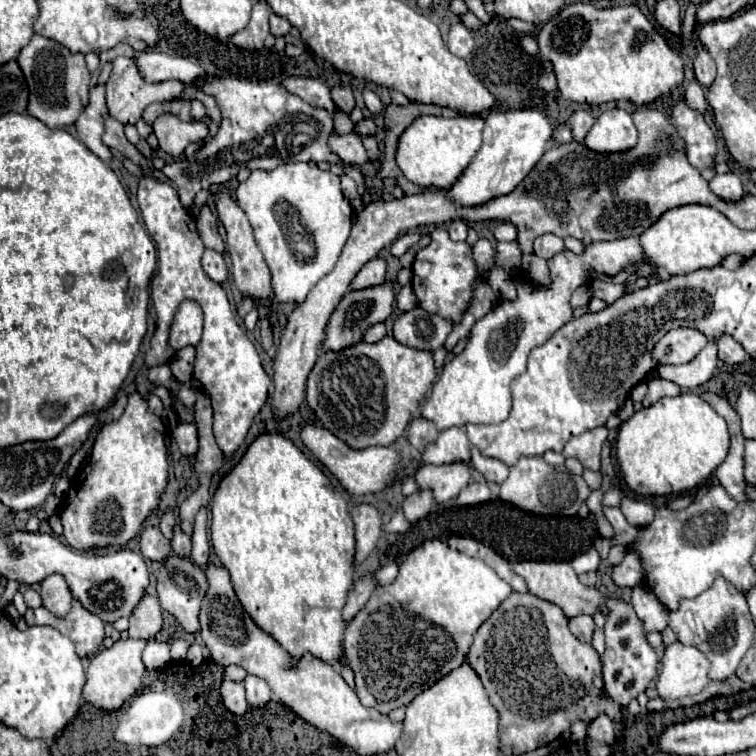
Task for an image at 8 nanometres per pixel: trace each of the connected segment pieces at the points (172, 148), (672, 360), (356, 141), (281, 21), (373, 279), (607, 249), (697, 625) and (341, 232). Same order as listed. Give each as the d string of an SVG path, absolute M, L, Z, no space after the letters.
M163 114L153 124L159 138L159 148L171 156L181 156L185 146L191 142L201 142L207 138L207 122L183 122L173 114Z
M691 328L669 330L651 350L657 364L685 364L703 350L709 340Z
M335 130L329 134L329 148L331 152L335 152L341 160L345 160L347 164L353 164L353 166L361 166L365 164L369 158L367 158L367 152L361 144L361 138L351 132L351 134L343 134L339 136Z
M271 14L271 34L273 36L285 36L285 34L289 34L289 30L291 30L291 24L285 18Z
M373 258L353 278L351 288L353 290L365 290L365 288L371 288L371 286L379 286L383 282L383 278L385 278L385 260Z
M621 238L613 242L593 242L585 246L585 252L573 254L569 250L553 256L549 260L551 270L551 288L533 286L523 282L519 286L519 296L513 302L499 302L487 316L475 322L471 328L471 338L465 350L445 364L439 380L433 386L431 398L423 404L421 416L431 420L437 430L447 430L451 426L473 424L499 424L511 412L511 392L509 384L513 376L525 372L527 356L535 346L545 344L553 332L567 324L571 316L569 296L581 284L587 284L591 274L587 272L593 266L597 272L617 274L627 264L643 262L645 254L637 238Z
M717 578L709 590L699 594L693 600L681 600L677 612L669 612L669 626L679 636L679 642L691 644L705 652L711 662L709 676L713 680L725 680L735 674L737 664L745 656L745 652L753 646L753 620L749 616L747 600L733 584Z
M314 162L283 164L271 172L253 170L251 176L237 186L235 200L247 214L247 218L253 226L253 232L255 232L257 246L261 248L265 262L271 268L275 300L301 304L307 298L307 294L311 292L311 288L335 268L335 262L337 262L337 258L349 238L349 232L351 232L353 208L343 198L339 176L335 176L333 172L319 170Z

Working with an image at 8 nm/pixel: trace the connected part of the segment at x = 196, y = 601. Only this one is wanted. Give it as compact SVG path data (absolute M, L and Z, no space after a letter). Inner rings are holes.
M169 556L161 562L159 572L157 572L157 596L161 602L161 608L173 614L179 624L187 632L197 632L199 630L199 608L201 608L201 596L205 596L207 580L203 570L191 562L191 558L181 558L181 556Z

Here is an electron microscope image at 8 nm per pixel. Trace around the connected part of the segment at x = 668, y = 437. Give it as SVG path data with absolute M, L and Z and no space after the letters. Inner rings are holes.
M697 394L661 398L649 408L635 412L619 428L617 436L619 470L627 486L637 494L679 494L709 478L729 450L725 420Z

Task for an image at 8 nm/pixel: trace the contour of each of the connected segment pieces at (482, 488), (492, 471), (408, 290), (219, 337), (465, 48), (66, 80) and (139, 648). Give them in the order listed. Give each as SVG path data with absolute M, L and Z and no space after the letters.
M473 482L461 490L461 494L457 496L457 502L459 506L473 506L473 504L487 502L489 498L491 498L491 490L487 482Z
M471 448L471 456L473 456L473 466L475 466L475 470L477 470L487 482L501 484L501 482L509 476L509 466L505 466L505 464L499 462L499 460L481 456L477 448Z
M411 285L402 287L402 291L397 294L397 308L407 312L417 306L416 296Z
M141 178L137 200L145 226L157 246L159 258L157 274L151 280L151 300L157 310L157 330L151 338L151 348L145 352L145 366L159 366L175 356L175 350L169 346L171 322L183 300L195 300L203 310L203 336L201 342L195 346L193 378L199 382L201 390L211 400L213 434L217 446L221 448L225 458L231 458L245 442L253 418L267 402L271 378L265 374L261 358L253 342L247 338L247 332L237 324L227 300L227 292L221 288L221 284L213 282L201 268L201 256L205 246L197 234L195 218L181 206L177 190L169 182Z
M455 24L449 30L447 46L449 46L451 54L455 54L459 58L467 58L471 54L471 50L473 50L473 36L463 24Z
M35 34L31 42L21 48L17 64L23 70L25 82L29 86L27 112L39 118L49 128L73 124L89 100L89 70L85 64L85 56L71 54L61 44Z
M117 640L111 648L99 650L87 668L87 682L83 688L83 700L101 710L119 710L121 704L141 688L141 678L145 674L145 664L141 654L147 646L147 640Z

